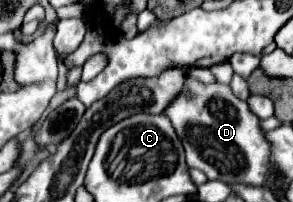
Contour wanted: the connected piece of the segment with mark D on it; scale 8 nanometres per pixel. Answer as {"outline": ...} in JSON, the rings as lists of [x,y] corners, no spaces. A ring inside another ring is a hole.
{"outline":[[[186,74],[184,90],[164,108],[164,116],[172,122],[184,150],[186,150],[186,162],[190,168],[202,170],[208,180],[222,180],[226,184],[252,184],[262,186],[264,184],[264,172],[268,172],[268,144],[264,144],[264,132],[260,130],[260,120],[248,110],[248,104],[240,98],[236,98],[230,90],[230,86],[212,82],[204,84],[192,76]]]}

